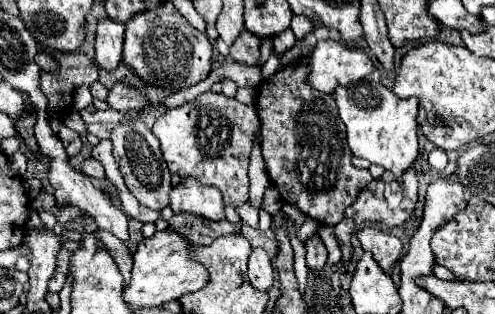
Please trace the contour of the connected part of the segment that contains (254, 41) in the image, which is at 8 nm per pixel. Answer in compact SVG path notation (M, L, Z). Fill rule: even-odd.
M242 31L230 49L230 57L242 65L258 65L260 39L250 31Z

